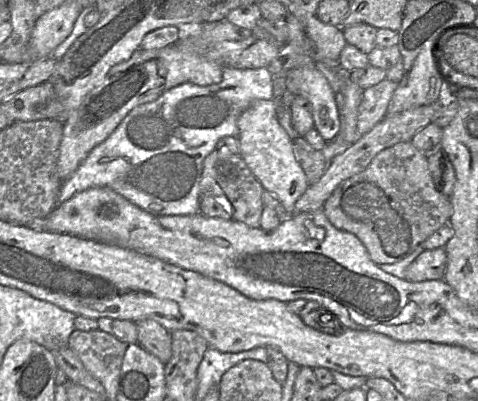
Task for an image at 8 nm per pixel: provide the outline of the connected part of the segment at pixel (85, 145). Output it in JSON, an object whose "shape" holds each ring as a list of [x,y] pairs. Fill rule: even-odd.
{"shape":[[[177,43],[154,50],[139,48],[128,60],[111,67],[103,81],[86,95],[79,107],[63,123],[63,137],[58,157],[58,172],[62,181],[79,167],[94,147],[117,128],[132,109],[157,99],[163,92],[183,83],[190,82],[200,86],[217,84],[222,80],[224,67],[228,66],[209,61],[194,51],[182,50]]]}

